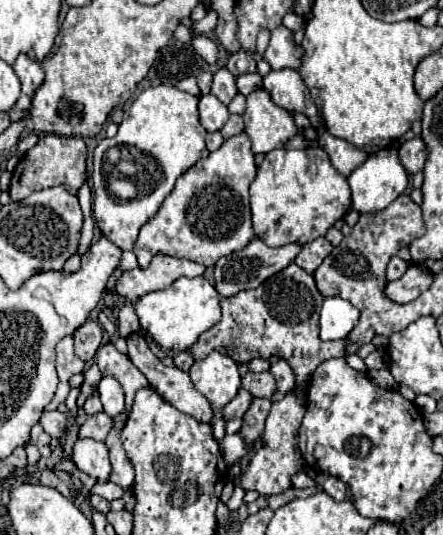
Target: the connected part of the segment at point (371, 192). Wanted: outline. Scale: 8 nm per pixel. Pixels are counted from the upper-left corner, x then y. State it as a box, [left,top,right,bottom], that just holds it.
[348,149,408,215]

